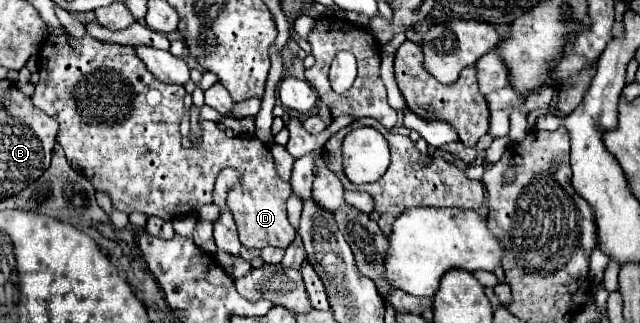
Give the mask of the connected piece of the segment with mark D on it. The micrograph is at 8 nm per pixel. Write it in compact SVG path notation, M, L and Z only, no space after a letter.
M68 33L58 37L50 35L40 49L38 73L40 81L36 83L36 91L32 95L34 105L58 121L60 127L56 139L62 145L68 161L76 161L96 189L108 191L114 209L124 213L142 211L146 215L170 221L178 215L212 203L212 189L218 173L226 167L232 167L242 173L242 179L228 191L226 205L238 225L240 243L248 249L262 249L266 245L286 249L290 241L294 241L296 229L286 217L286 199L290 197L292 189L290 183L282 181L276 173L270 149L258 139L230 139L212 121L202 123L202 135L196 139L198 145L182 147L182 135L178 127L184 115L184 87L162 83L150 75L132 47L96 41L90 35L84 39L74 39Z

